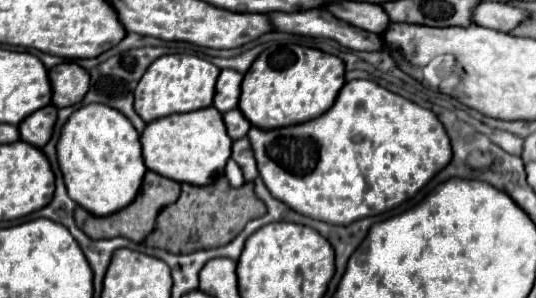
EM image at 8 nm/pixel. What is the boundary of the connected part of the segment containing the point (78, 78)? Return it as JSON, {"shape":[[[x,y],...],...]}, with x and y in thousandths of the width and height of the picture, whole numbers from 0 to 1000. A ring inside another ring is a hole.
{"shape":[[[118,208],[95,228],[91,268],[99,295],[99,349],[106,362],[147,349],[166,302],[166,242],[140,208]]]}

